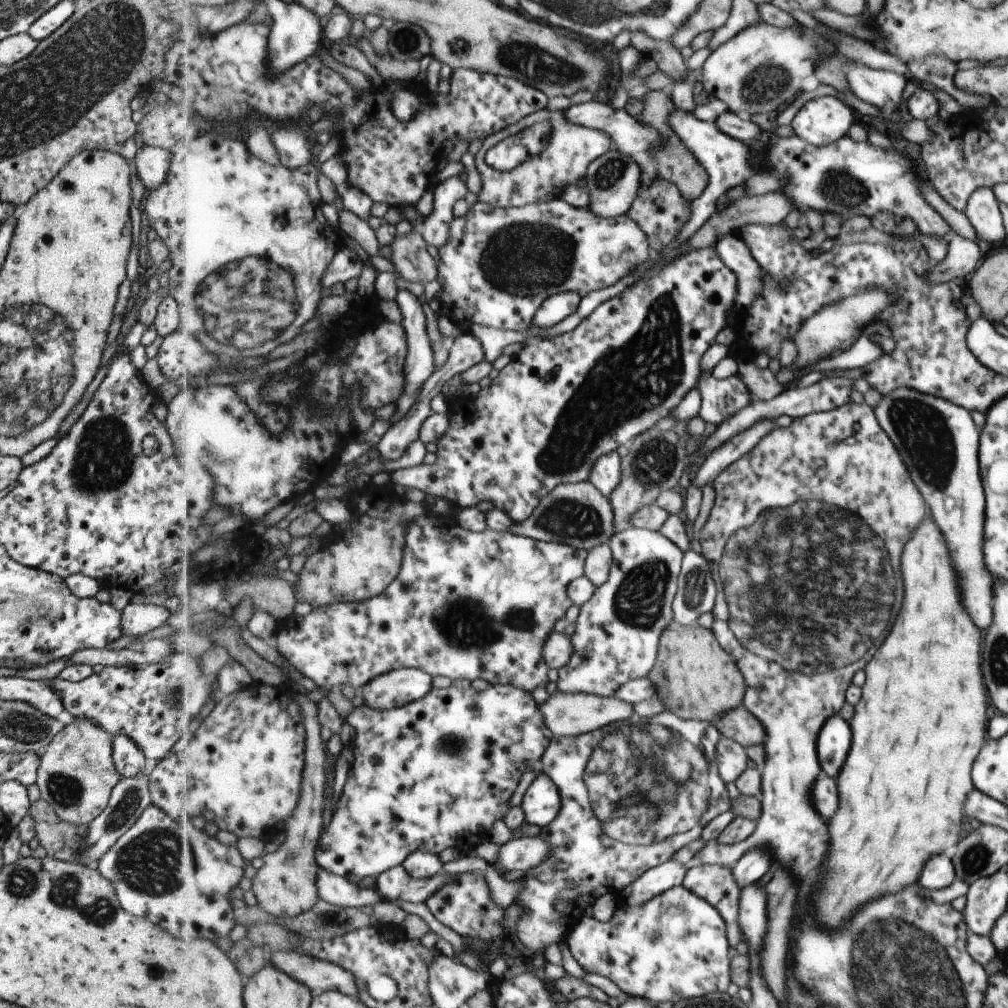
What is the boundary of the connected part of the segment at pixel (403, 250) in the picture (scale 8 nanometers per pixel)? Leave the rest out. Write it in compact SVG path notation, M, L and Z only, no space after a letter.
M413 230L406 235L399 234L392 244L390 260L404 280L427 286L440 278L438 262L429 254L427 243L419 231Z

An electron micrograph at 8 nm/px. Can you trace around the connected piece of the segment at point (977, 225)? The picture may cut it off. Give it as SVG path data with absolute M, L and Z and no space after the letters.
M980 186L969 195L963 210L978 240L986 242L990 248L999 246L1005 238L995 199L989 187Z

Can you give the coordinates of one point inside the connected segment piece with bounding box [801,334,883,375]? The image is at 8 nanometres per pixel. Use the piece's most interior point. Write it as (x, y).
(862, 352)

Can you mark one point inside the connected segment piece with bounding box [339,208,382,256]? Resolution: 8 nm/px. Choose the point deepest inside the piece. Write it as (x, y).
(352, 226)

